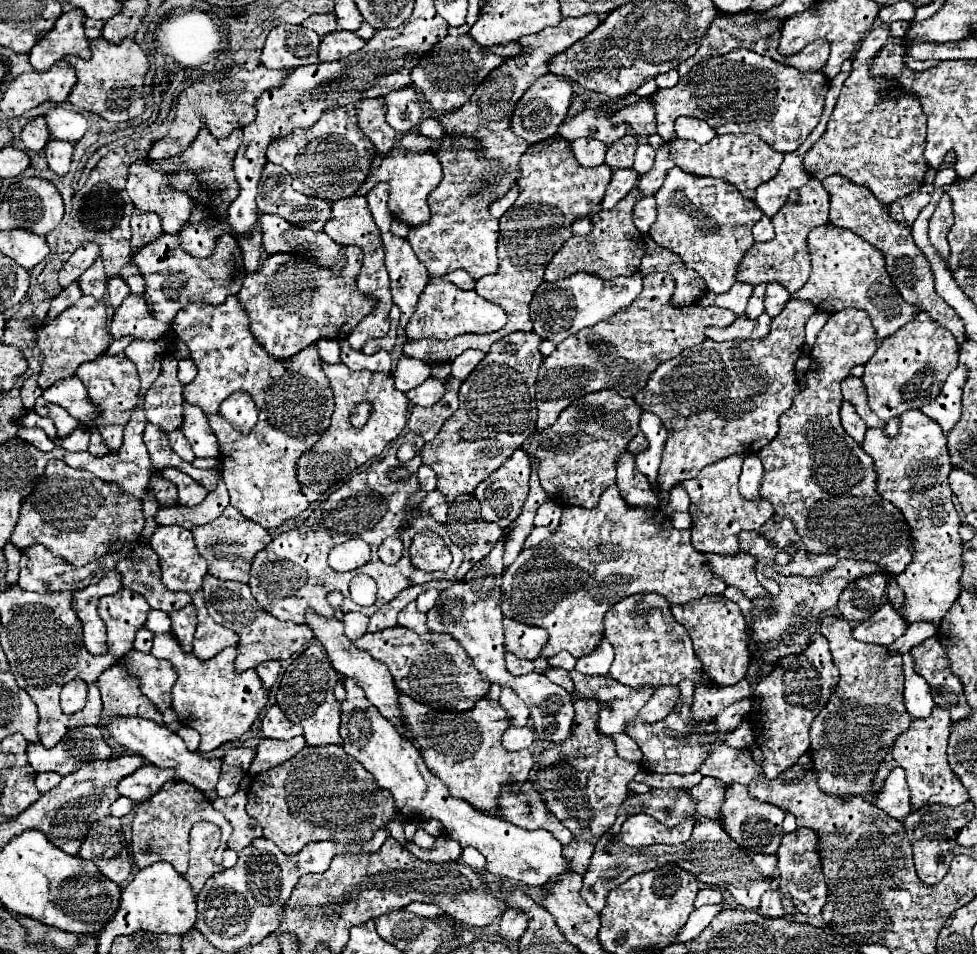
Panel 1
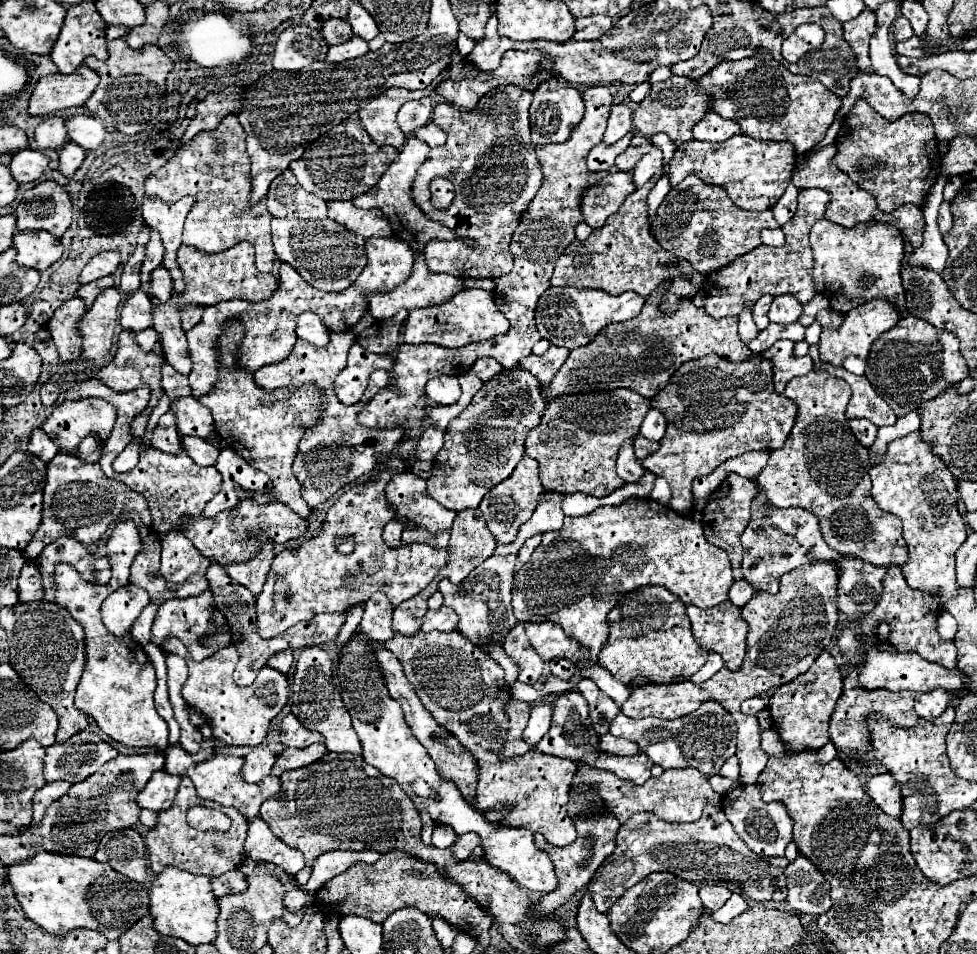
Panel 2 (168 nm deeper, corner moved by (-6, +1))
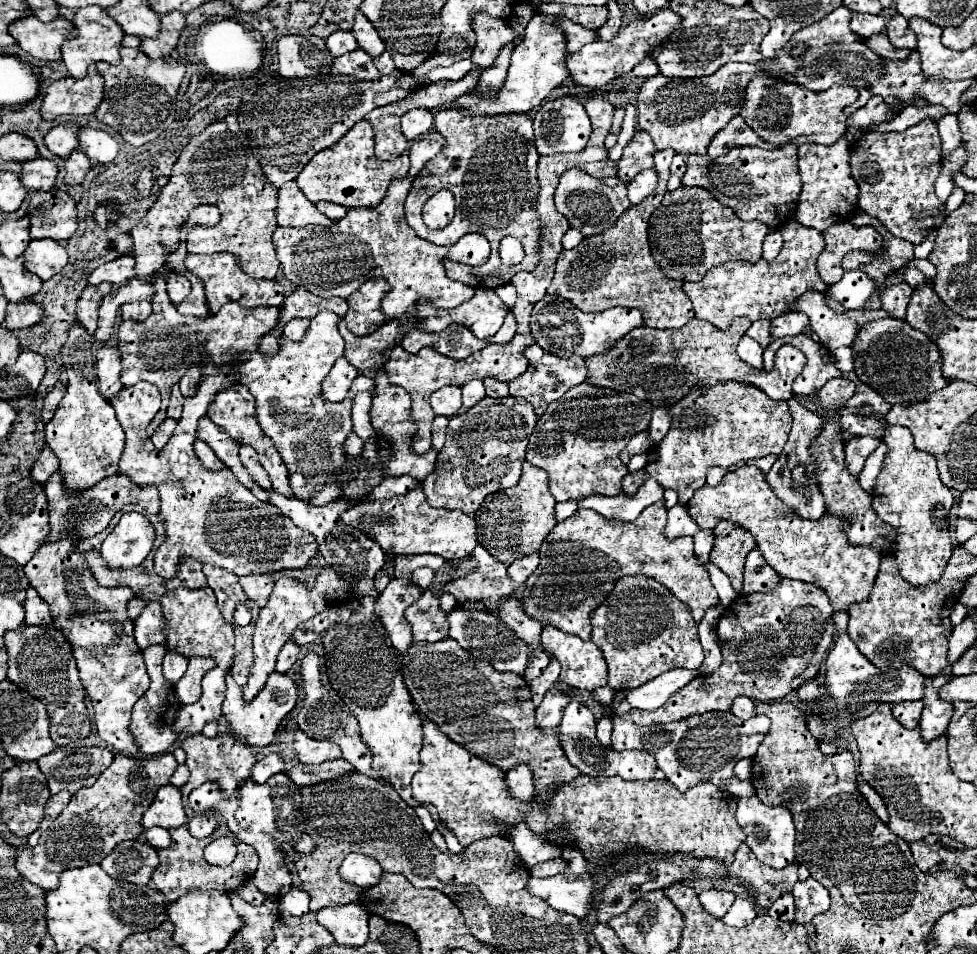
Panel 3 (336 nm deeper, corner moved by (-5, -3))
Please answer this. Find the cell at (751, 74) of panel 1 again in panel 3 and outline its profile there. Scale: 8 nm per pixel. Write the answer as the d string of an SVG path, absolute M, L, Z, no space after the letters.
M756 75L746 87L746 99L740 107L740 117L764 141L782 147L798 137L806 137L820 145L836 143L844 133L844 107L856 101L856 89L850 85L834 85L828 91L810 91L796 83L786 83L776 77Z

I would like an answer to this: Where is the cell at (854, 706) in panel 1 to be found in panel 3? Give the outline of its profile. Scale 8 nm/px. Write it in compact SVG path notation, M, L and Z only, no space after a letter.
M902 701L896 705L892 703L892 715L904 727L912 727L912 729L918 727L920 713L922 713L922 701Z

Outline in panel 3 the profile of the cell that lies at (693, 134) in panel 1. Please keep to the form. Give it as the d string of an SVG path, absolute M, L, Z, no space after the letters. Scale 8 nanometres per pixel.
M740 115L732 117L730 123L712 137L712 141L708 145L708 155L710 157L724 155L724 153L728 153L728 149L732 149L736 145L758 145L762 149L774 149L774 145L760 141L760 137L756 137L756 133L744 123L744 119Z

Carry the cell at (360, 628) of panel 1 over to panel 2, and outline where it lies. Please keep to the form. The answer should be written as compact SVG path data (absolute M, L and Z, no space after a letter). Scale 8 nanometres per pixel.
M373 593L373 597L369 597L369 601L365 603L363 621L359 627L369 639L385 643L395 635L391 627L391 619L393 619L393 605L389 605L389 599L385 597L385 593Z

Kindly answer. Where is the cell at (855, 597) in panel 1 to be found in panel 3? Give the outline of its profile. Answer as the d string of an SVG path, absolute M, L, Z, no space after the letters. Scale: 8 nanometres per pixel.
M754 465L730 469L716 487L704 485L694 493L686 509L690 517L696 519L700 529L714 529L720 519L744 525L744 529L754 533L756 543L770 567L774 567L786 579L800 579L826 589L834 611L848 611L852 603L866 601L868 593L872 591L878 575L880 555L868 547L848 545L844 533L840 531L838 517L828 513L820 521L796 517L792 509L780 503L764 473L760 473L760 469Z

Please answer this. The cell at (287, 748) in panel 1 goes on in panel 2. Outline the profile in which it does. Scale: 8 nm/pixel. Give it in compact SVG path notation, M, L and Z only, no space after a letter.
M323 743L311 745L307 749L291 749L291 747L287 747L277 757L277 761L275 761L273 769L271 769L271 775L281 777L281 773L285 773L285 771L293 771L293 769L301 769L305 765L311 765L313 761L319 761L325 753L327 753L327 747Z

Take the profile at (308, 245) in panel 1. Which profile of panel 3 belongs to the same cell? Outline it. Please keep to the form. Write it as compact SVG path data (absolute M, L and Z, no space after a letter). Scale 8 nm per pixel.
M410 177L394 179L376 207L350 209L346 217L334 221L330 227L278 227L274 231L274 245L284 275L294 285L324 299L348 299L368 279L384 279L388 281L390 291L384 295L380 311L388 319L402 319L414 313L420 299L426 299L436 309L452 309L472 299L476 289L448 279L440 261L442 257L448 257L468 265L482 265L490 257L490 243L482 235L464 235L458 243L446 247L420 239L404 221L404 201L410 185Z

